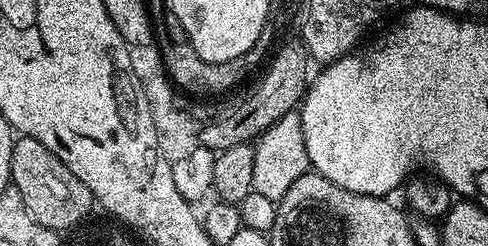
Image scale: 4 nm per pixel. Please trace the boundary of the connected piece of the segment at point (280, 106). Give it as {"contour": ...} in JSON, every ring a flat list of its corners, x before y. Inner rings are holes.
{"contour":[[301,42,286,43,275,48,267,71,260,83,242,99,230,104,206,125,206,144,212,152,229,150,236,145,249,144,269,129,278,119,293,112,301,102,308,85,308,54]]}

